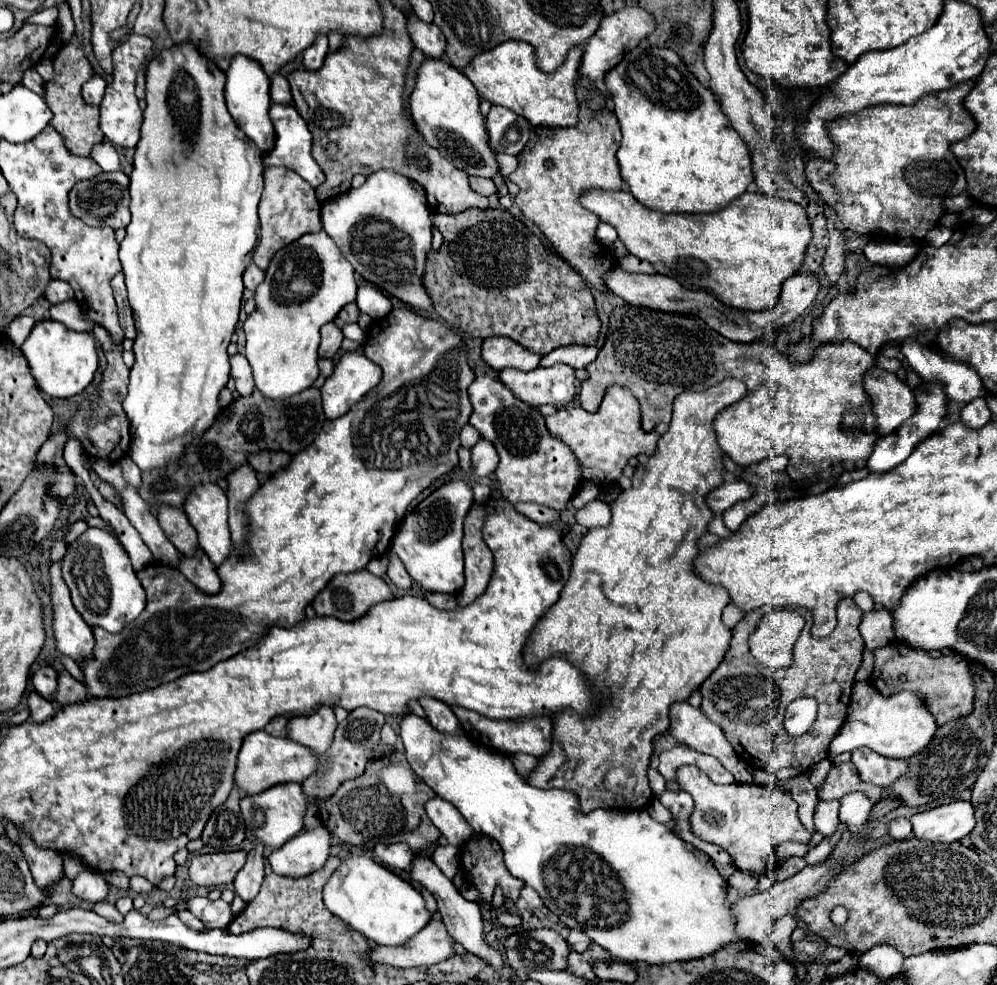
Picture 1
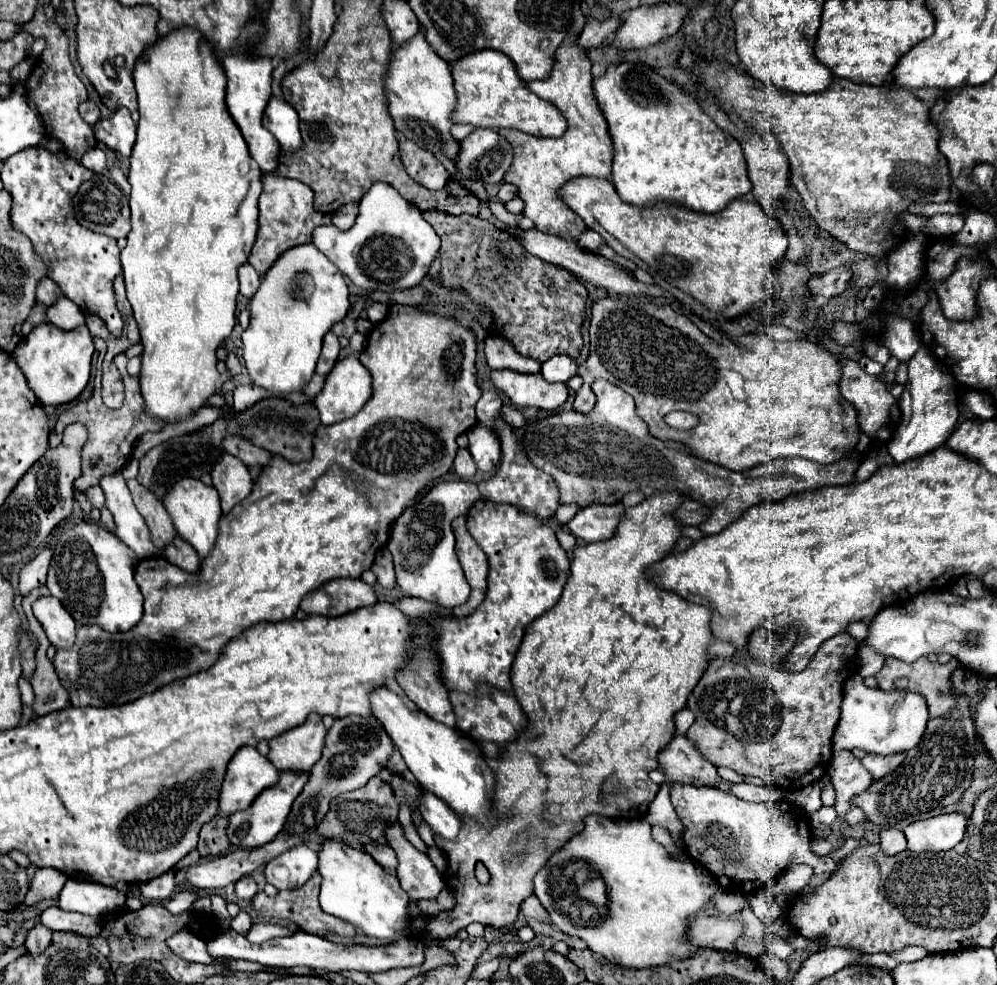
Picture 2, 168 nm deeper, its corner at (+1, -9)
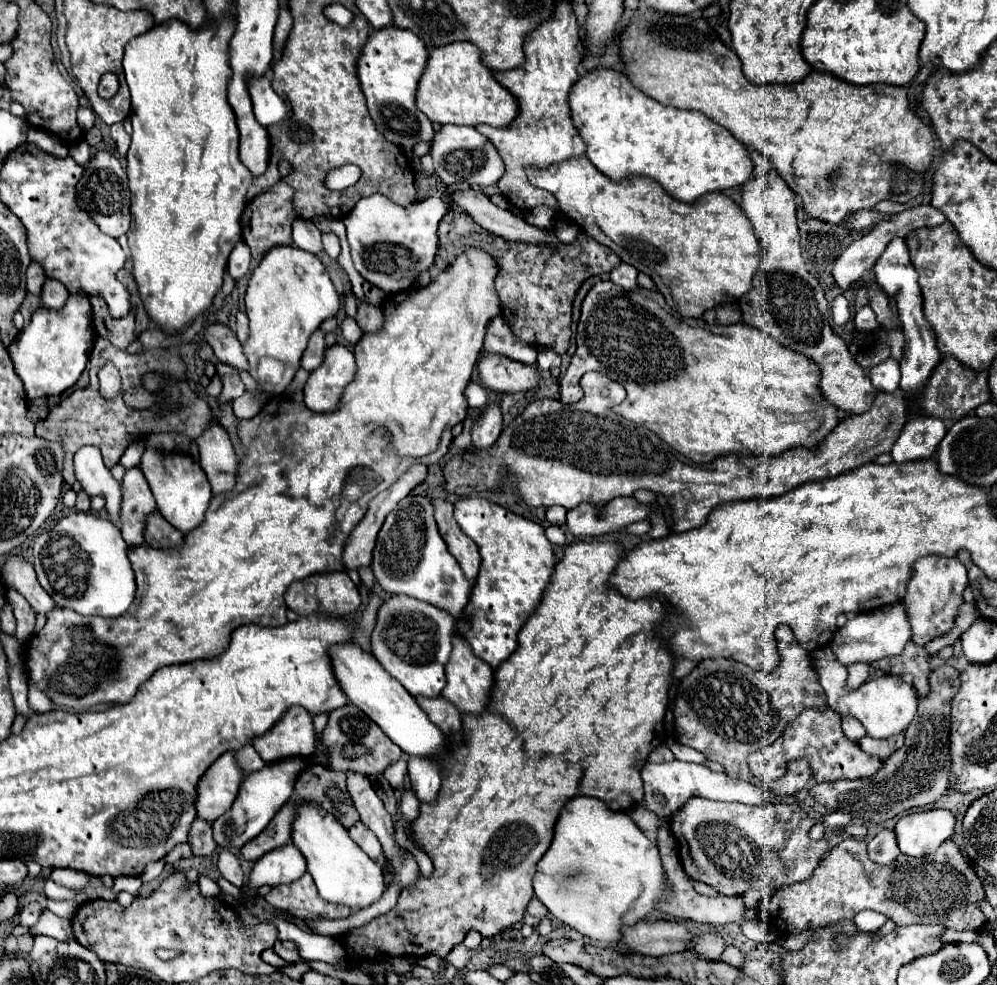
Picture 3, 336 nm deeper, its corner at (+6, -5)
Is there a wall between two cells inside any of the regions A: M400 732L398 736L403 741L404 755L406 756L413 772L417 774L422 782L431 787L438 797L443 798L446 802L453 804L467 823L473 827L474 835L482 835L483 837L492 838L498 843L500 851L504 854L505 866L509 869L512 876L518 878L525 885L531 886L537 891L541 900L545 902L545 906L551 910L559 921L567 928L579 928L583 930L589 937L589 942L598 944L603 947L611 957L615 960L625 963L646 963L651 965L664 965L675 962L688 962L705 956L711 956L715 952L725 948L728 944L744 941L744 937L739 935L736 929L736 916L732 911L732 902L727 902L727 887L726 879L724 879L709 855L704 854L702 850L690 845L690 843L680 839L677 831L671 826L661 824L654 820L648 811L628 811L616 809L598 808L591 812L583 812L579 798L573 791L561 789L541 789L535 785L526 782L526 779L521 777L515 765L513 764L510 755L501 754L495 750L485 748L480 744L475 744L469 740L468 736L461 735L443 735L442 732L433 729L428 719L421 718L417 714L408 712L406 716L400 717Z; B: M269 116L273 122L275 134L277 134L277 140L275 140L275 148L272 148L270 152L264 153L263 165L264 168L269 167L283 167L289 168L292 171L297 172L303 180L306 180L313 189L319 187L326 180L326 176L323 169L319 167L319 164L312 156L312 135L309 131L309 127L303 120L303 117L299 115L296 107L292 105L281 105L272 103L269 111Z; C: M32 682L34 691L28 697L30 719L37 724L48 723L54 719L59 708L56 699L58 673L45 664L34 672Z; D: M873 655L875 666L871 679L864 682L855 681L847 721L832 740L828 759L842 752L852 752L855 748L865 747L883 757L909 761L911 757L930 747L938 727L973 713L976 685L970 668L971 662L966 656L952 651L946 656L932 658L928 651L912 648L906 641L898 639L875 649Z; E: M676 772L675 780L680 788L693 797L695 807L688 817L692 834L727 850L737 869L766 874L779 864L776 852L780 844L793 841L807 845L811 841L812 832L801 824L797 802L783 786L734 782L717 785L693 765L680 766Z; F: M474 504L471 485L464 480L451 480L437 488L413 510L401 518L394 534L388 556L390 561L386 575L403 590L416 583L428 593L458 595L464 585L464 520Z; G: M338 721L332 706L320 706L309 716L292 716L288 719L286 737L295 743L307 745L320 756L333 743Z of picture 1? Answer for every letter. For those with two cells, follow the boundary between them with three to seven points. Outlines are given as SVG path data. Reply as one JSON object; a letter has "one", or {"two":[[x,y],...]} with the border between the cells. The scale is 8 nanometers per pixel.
{"A":"one","B":"one","C":{"two":[[34,691],[46,699],[57,705]]},"D":{"two":[[870,681],[883,695],[893,695],[903,690],[911,691],[927,708],[938,726]]},"E":"one","F":{"two":[[390,551],[398,558],[414,582]]},"G":"one"}

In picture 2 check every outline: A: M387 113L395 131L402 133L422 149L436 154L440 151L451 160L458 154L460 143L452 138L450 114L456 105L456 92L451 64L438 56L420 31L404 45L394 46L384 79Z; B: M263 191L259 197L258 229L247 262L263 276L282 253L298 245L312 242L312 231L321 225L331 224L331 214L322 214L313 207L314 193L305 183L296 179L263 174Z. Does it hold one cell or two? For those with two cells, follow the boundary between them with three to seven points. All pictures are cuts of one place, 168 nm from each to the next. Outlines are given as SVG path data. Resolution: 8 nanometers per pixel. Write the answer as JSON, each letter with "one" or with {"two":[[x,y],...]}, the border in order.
{"A":"one","B":"one"}

